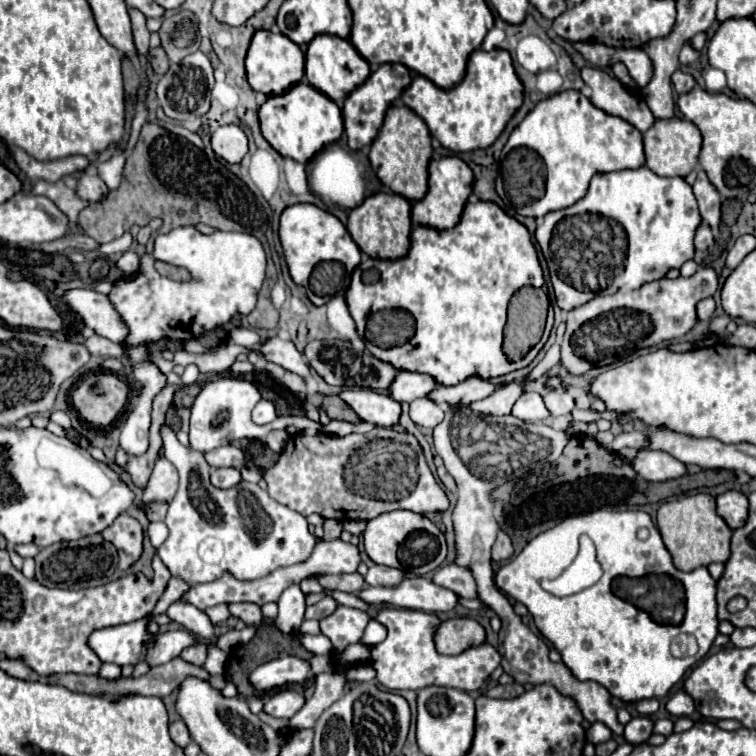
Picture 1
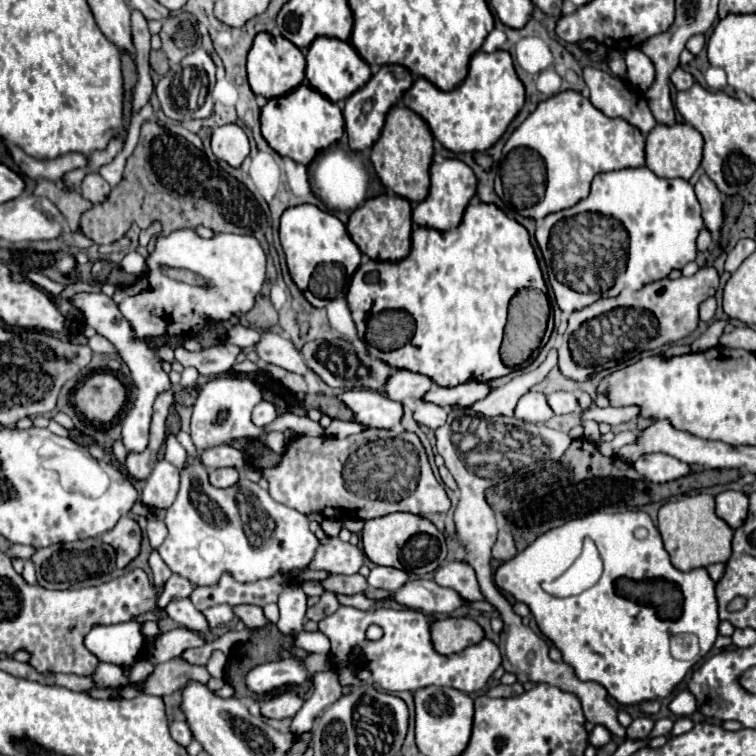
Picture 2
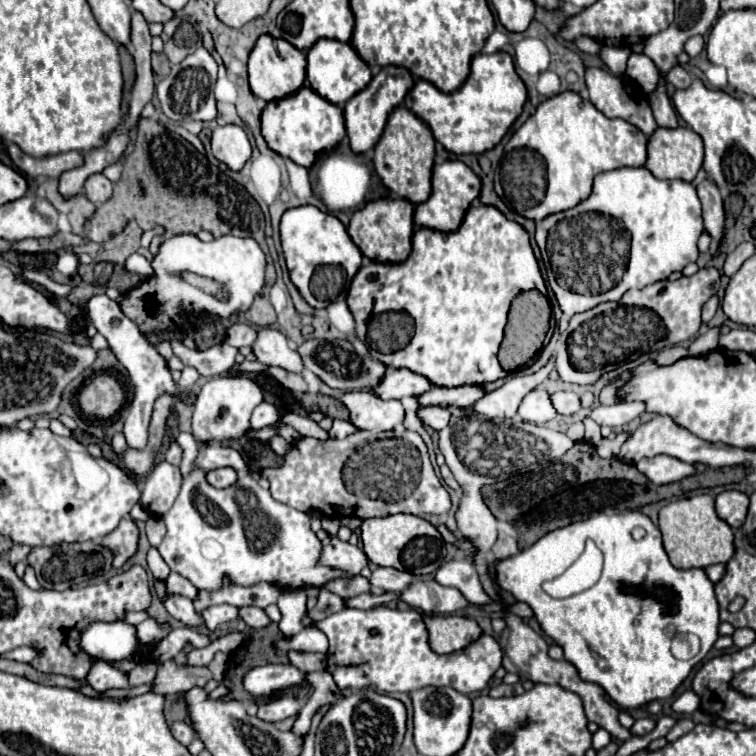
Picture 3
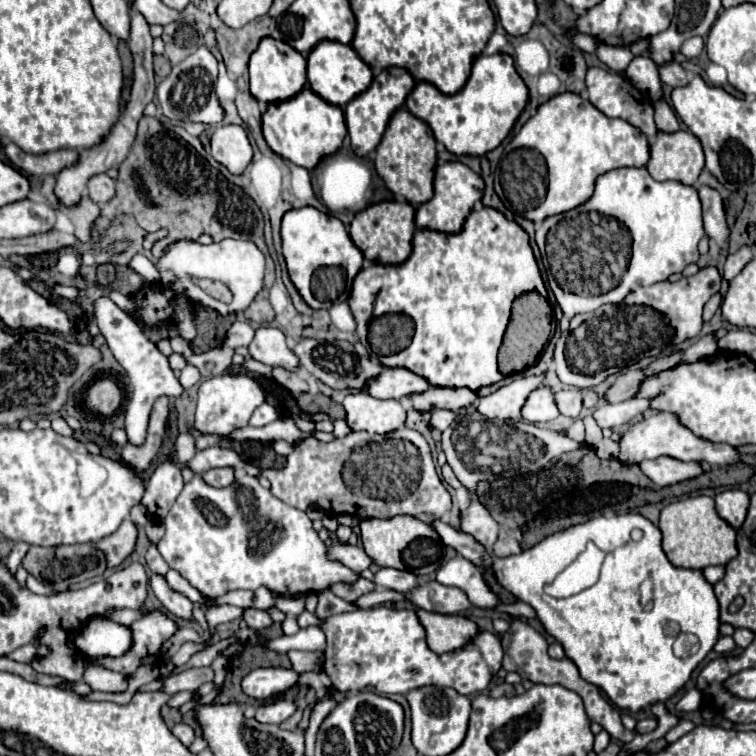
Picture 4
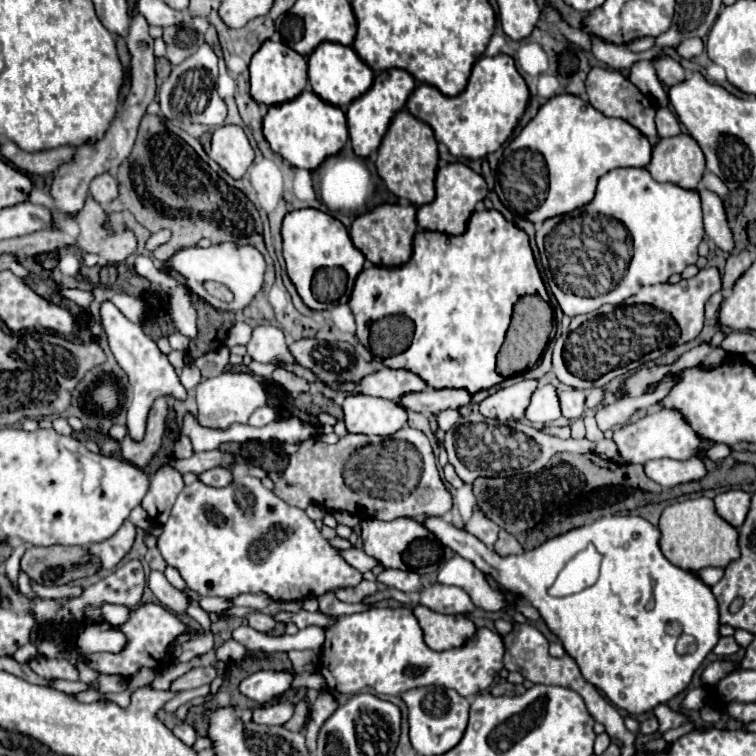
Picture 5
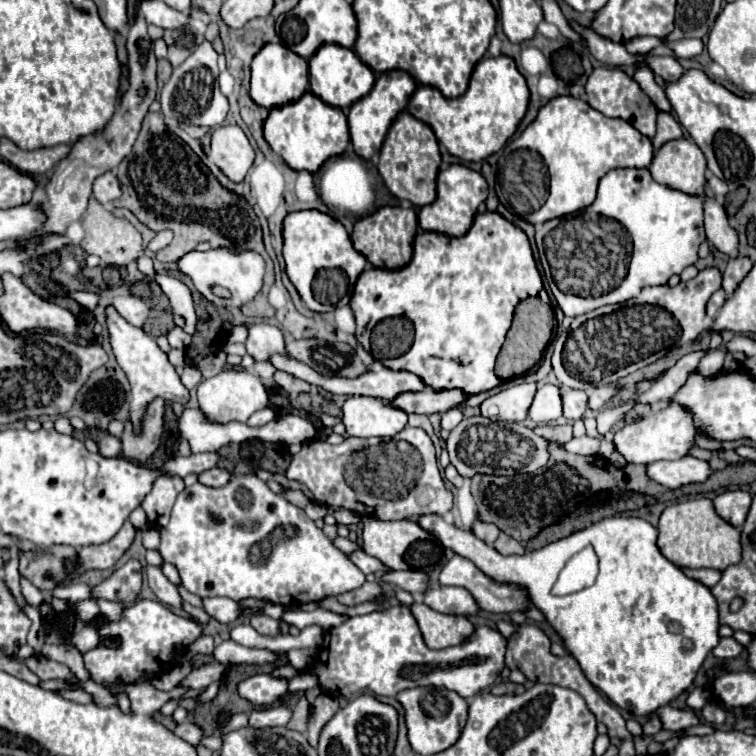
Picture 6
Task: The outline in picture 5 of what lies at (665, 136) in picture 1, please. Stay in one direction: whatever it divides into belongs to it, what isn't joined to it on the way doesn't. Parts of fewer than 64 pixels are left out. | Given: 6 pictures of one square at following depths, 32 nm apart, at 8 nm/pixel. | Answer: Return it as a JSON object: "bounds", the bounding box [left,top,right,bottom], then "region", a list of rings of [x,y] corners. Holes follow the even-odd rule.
{"bounds":[646,134,704,190],"region":[[[690,134],[670,136],[652,146],[652,160],[646,166],[654,180],[674,182],[694,190],[704,172],[704,154]]]}

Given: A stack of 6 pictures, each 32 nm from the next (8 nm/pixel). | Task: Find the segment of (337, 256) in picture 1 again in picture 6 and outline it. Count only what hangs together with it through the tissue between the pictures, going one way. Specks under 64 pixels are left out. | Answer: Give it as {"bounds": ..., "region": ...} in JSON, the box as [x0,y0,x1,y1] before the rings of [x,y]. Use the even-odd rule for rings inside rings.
{"bounds":[282,210,366,312],"region":[[[318,210],[290,212],[284,218],[282,236],[284,236],[286,274],[288,274],[290,282],[296,286],[304,304],[314,312],[324,312],[324,304],[314,302],[314,296],[310,290],[314,274],[318,272],[318,268],[342,268],[348,274],[348,278],[354,282],[360,276],[360,272],[364,270],[366,258],[360,252],[356,252],[346,228],[338,220],[334,220],[332,216],[328,216],[324,212],[318,212]]]}

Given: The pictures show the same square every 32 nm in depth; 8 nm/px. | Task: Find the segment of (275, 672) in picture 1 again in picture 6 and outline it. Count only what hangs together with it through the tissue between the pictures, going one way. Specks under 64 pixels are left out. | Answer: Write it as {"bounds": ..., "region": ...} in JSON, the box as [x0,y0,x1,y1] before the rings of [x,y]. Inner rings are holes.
{"bounds":[238,674,288,706],"region":[[[254,674],[238,684],[240,696],[256,706],[270,706],[274,700],[282,698],[286,690],[288,690],[288,680],[276,678],[272,674]]]}

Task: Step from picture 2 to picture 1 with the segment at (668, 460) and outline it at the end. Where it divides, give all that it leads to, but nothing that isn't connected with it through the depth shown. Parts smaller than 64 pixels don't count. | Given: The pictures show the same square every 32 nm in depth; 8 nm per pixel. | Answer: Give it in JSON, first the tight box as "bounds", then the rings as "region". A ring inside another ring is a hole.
{"bounds":[632,450,686,482],"region":[[[640,450],[632,460],[632,468],[648,482],[664,482],[686,474],[686,466],[680,460],[656,450]]]}

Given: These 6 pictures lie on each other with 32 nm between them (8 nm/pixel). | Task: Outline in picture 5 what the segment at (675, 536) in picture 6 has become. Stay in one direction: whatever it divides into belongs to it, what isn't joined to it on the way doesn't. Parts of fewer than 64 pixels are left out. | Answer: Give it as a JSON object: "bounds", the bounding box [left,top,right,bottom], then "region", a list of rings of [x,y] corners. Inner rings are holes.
{"bounds":[658,496,740,570],"region":[[[700,496],[666,506],[660,516],[658,528],[662,532],[660,548],[664,556],[678,568],[684,570],[702,570],[708,566],[726,568],[732,560],[740,558],[738,530],[716,514],[712,498]]]}

